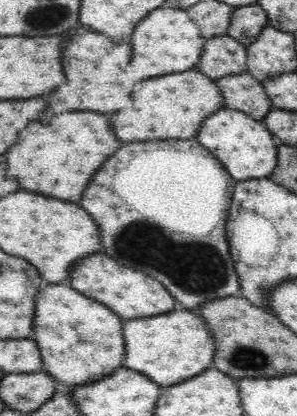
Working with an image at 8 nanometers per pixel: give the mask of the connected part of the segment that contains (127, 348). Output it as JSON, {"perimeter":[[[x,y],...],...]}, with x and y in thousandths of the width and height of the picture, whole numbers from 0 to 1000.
{"perimeter":[[[586,743],[508,762],[411,772],[418,810],[414,882],[478,897],[515,921],[576,930],[714,882],[721,820],[673,750]]]}

